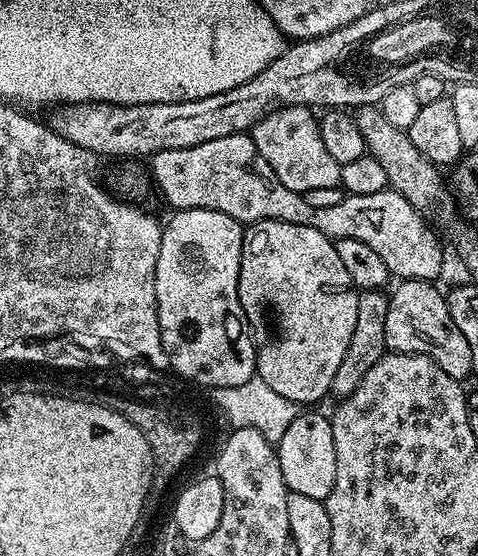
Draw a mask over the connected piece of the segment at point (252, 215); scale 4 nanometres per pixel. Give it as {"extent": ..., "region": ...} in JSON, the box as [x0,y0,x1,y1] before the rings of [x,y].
{"extent":[149,133,444,283],"region":[[[250,133],[221,136],[221,140],[197,144],[197,148],[157,152],[151,155],[149,165],[154,189],[159,189],[160,196],[171,205],[172,211],[209,208],[225,212],[225,216],[233,216],[233,220],[244,224],[281,220],[312,226],[332,240],[361,240],[361,244],[369,244],[369,248],[385,260],[389,272],[399,280],[416,278],[434,283],[443,270],[444,243],[440,235],[432,229],[428,219],[405,200],[405,196],[388,188],[369,196],[347,194],[341,204],[333,204],[333,208],[312,208],[305,204],[302,194],[285,188],[285,184],[277,180],[277,172],[273,172],[269,160],[257,152],[257,144]]]}

